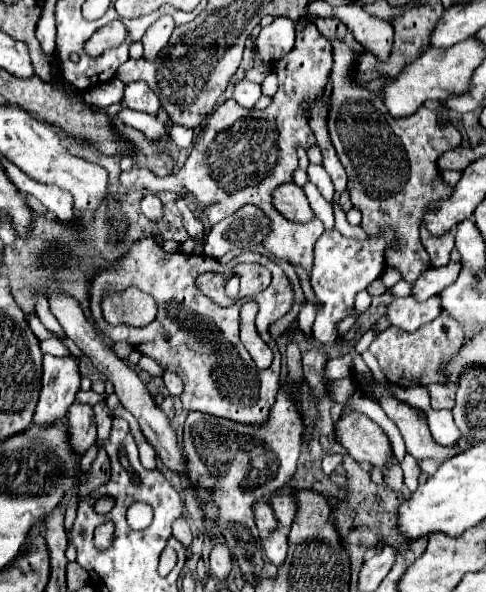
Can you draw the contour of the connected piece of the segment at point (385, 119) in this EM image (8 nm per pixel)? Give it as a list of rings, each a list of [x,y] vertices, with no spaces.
[[[328,16],[316,18],[316,26],[334,46],[334,68],[330,74],[334,88],[328,130],[338,158],[348,172],[352,204],[362,212],[366,234],[376,234],[386,226],[398,234],[402,244],[388,254],[388,266],[400,270],[406,282],[414,282],[428,268],[428,254],[418,236],[422,214],[430,202],[452,194],[452,188],[440,178],[436,160],[446,150],[460,146],[462,136],[450,122],[442,122],[442,114],[430,112],[424,106],[410,118],[390,118],[380,100],[380,86],[388,78],[372,80],[366,86],[356,84],[352,78],[352,66],[362,46],[348,34],[344,22]]]

